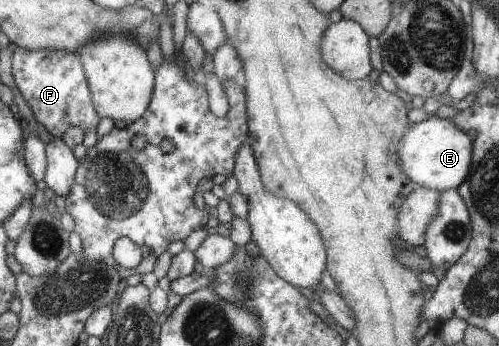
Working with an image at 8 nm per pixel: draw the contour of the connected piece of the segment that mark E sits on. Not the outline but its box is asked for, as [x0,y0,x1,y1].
[400,116,474,191]

